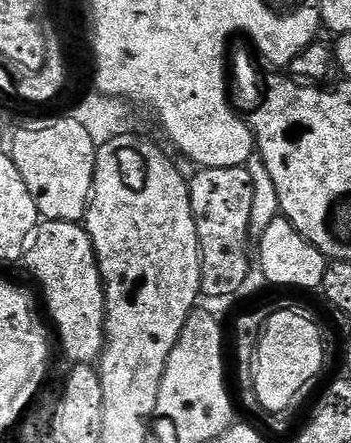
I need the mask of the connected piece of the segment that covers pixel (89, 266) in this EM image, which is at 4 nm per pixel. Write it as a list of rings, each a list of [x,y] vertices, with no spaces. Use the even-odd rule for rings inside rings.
[[[44,221],[36,229],[25,254],[25,266],[43,285],[51,318],[59,329],[59,342],[75,364],[91,364],[102,355],[105,341],[103,281],[97,268],[91,237],[78,222]]]

